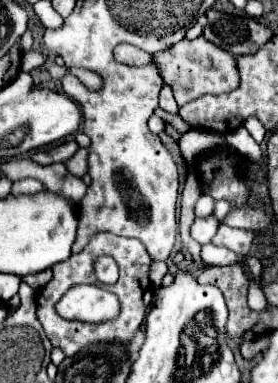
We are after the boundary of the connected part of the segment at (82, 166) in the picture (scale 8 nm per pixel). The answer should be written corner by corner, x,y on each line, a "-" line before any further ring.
80,147
80,151
72,159
66,161
66,169
70,173
76,173
76,177
82,177
88,171
86,159
88,159
88,147

